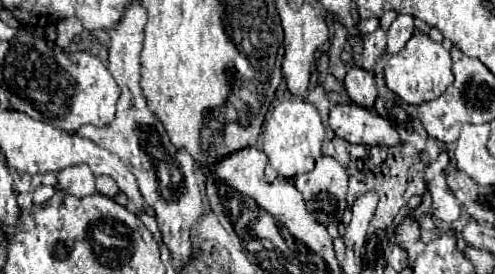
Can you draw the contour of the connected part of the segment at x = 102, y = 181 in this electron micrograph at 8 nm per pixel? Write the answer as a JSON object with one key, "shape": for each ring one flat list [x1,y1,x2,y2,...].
{"shape":[[100,175,100,177,96,177,96,191,106,197,114,197,118,193,118,185,110,177]]}

